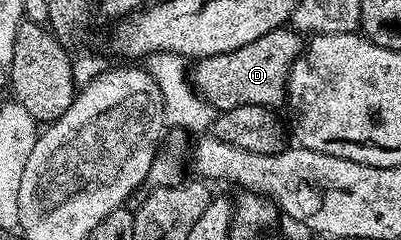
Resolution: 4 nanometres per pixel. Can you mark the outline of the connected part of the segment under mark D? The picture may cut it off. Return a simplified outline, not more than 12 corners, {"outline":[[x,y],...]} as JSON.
{"outline":[[293,28],[201,58],[192,81],[217,111],[278,107],[304,41]]}

